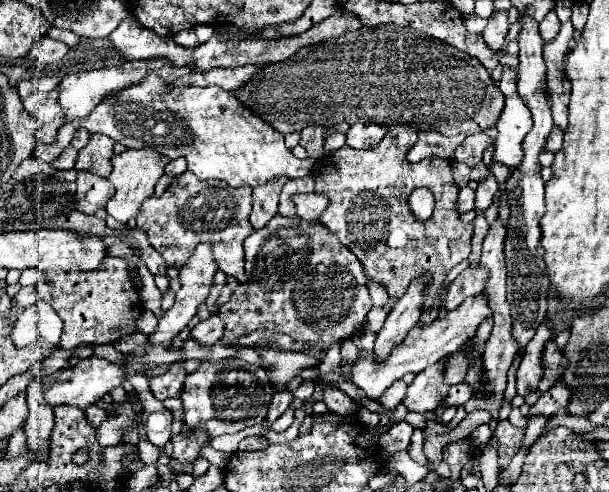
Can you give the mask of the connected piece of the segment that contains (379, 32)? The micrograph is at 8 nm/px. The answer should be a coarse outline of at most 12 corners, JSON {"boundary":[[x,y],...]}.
{"boundary":[[362,27],[232,91],[282,135],[308,125],[494,127],[478,59]]}

